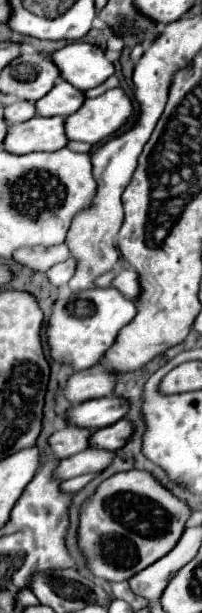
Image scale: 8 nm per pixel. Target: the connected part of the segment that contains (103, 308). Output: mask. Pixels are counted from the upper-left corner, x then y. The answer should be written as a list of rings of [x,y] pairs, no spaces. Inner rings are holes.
[[[90,288],[70,296],[60,296],[54,302],[50,320],[46,324],[46,342],[50,346],[52,360],[60,366],[70,366],[74,372],[98,364],[102,354],[114,344],[118,330],[134,316],[134,302],[126,300],[114,288]]]

